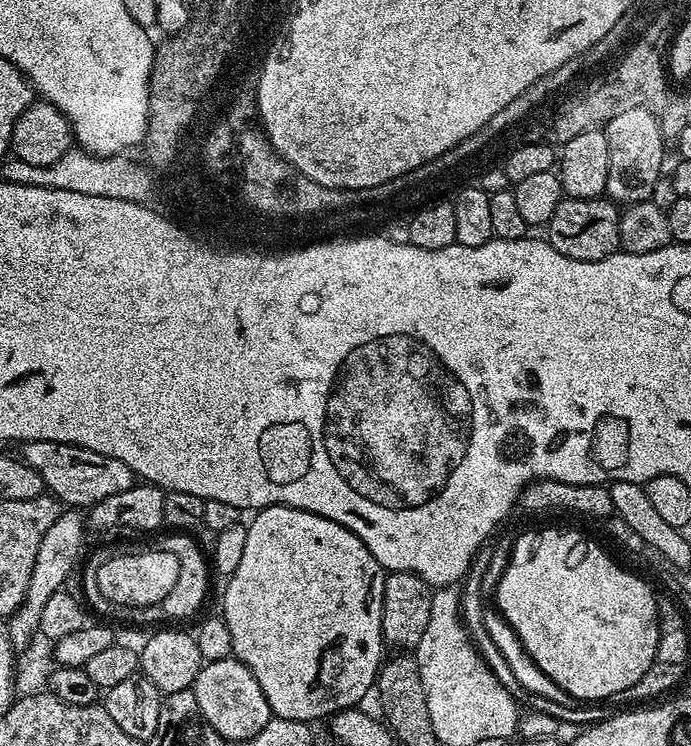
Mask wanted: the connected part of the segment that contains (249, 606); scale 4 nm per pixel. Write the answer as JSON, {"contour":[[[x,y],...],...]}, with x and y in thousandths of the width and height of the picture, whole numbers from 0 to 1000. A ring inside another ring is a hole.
{"contour":[[[398,676],[389,681],[375,682],[365,698],[357,698],[356,732],[350,736],[350,749],[344,753],[344,764],[329,773],[324,788],[324,816],[321,824],[327,839],[333,839],[333,861],[336,879],[357,893],[362,903],[373,909],[373,920],[379,920],[379,930],[385,930],[385,941],[391,941],[391,952],[398,962],[415,965],[467,966],[479,962],[496,949],[512,949],[522,942],[521,937],[540,926],[550,902],[553,886],[557,883],[559,865],[553,845],[553,812],[556,811],[556,773],[559,764],[544,752],[541,743],[507,710],[501,710],[489,700],[466,694],[460,689],[449,689],[443,684],[431,684],[420,678]]]}

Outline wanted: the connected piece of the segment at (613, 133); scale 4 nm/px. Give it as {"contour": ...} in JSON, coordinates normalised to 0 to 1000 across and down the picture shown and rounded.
{"contour":[[[938,142],[915,143],[912,149],[883,158],[877,165],[877,178],[881,190],[881,227],[876,247],[878,261],[897,276],[928,273],[931,268],[942,268],[946,244],[958,240],[959,231],[955,229],[961,225],[961,194],[964,194],[961,177],[955,173],[948,151]]]}

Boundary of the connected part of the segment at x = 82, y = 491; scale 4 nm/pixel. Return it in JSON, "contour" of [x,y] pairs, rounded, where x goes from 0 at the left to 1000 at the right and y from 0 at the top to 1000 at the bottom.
{"contour":[[[42,590],[33,597],[32,615],[55,635],[61,635],[61,646],[65,655],[87,672],[88,677],[100,682],[127,684],[133,677],[159,668],[159,662],[177,662],[177,657],[188,657],[200,646],[197,634],[182,625],[182,619],[171,619],[171,614],[159,614],[153,609],[142,609],[136,603],[124,603],[111,595],[91,595],[90,592],[72,592],[71,590]]]}

